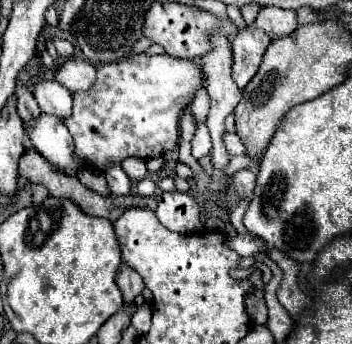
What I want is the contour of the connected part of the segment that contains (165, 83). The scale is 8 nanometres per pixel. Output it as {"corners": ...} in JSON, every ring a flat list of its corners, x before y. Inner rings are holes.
{"corners":[[132,54,120,62,108,62,98,66,94,86,86,92,72,92,72,114,70,118,62,120,74,138,74,156,82,158,82,162,86,162,88,168,102,172,108,162,120,164,128,156,148,160,170,152,178,144,178,122,182,110,194,100,194,94,200,86,204,86,200,66,192,60,172,58,168,54]]}

